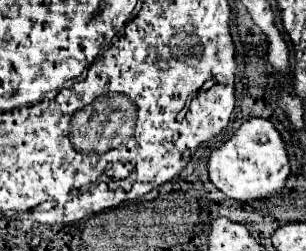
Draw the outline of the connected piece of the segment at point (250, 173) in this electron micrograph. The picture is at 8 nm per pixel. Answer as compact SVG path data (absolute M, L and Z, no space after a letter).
M264 118L246 120L230 140L226 140L218 150L212 150L208 156L210 182L228 198L240 202L266 198L278 192L286 184L288 174L290 174L290 164L284 142L280 134L274 130L272 122Z

